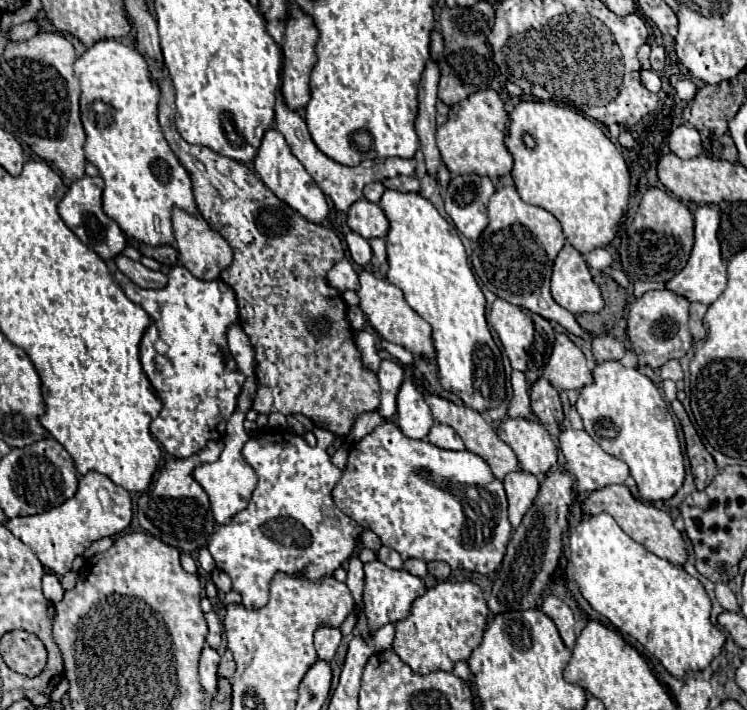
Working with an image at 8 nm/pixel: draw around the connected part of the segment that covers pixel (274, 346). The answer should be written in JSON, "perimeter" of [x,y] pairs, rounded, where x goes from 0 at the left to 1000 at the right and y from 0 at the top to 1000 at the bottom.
{"perimeter":[[[194,79],[202,110],[216,124],[213,141],[213,175],[229,211],[240,223],[242,234],[253,242],[258,259],[258,276],[269,304],[296,327],[296,332],[312,349],[312,369],[296,380],[293,392],[312,406],[320,431],[320,456],[333,473],[344,504],[344,555],[339,561],[339,577],[347,583],[376,580],[382,586],[406,583],[424,603],[440,606],[451,614],[465,614],[473,594],[486,580],[499,580],[507,572],[507,538],[502,527],[494,527],[483,515],[478,487],[473,482],[473,465],[462,445],[462,425],[451,408],[435,397],[435,386],[454,369],[459,346],[454,332],[422,313],[408,310],[398,296],[373,282],[328,231],[285,214],[277,206],[250,203],[234,183],[234,124],[224,93],[202,79]]]}

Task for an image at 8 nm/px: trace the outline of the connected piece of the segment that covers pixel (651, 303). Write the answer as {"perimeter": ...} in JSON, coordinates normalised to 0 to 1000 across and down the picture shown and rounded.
{"perimeter":[[[898,408],[863,411],[858,420],[853,420],[842,434],[839,459],[845,487],[853,496],[855,513],[866,513],[874,521],[885,518],[901,504],[914,504],[928,485],[928,476],[922,470],[922,425],[909,414],[901,414]]]}

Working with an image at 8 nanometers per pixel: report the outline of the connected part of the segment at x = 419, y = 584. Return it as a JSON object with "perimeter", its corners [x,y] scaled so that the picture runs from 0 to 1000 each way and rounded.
{"perimeter":[[[510,789],[489,794],[489,825],[486,825],[486,848],[489,848],[489,868],[491,868],[491,885],[499,896],[510,882],[529,879],[534,873],[542,873],[550,865],[550,851],[556,842],[569,837],[569,823],[564,814],[542,806],[542,803],[526,803],[515,797]]]}

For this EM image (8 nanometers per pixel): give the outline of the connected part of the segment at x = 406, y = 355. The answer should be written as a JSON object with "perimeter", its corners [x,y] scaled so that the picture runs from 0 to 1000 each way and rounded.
{"perimeter":[[[510,479],[510,487],[518,493],[518,496],[523,496],[534,510],[539,510],[539,513],[553,513],[553,499],[548,496],[548,493],[542,493],[542,490],[537,490],[537,487],[531,487],[531,485],[526,485],[526,482],[518,482],[518,479]]]}

